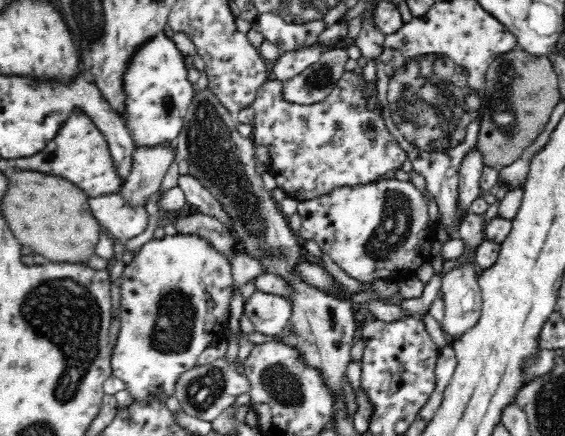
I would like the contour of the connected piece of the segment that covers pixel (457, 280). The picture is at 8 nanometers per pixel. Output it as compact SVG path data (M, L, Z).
M468 261L442 279L445 310L444 318L438 322L441 333L460 338L477 325L483 304L478 273L474 261Z

